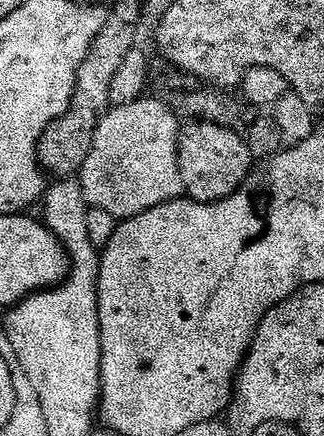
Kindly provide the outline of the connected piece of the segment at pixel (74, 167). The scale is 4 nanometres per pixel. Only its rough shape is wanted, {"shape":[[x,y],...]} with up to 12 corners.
{"shape":[[107,19],[82,58],[70,109],[48,126],[38,163],[81,173],[112,107],[112,78],[135,51]]}

